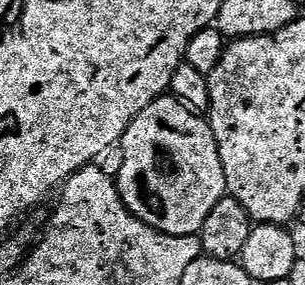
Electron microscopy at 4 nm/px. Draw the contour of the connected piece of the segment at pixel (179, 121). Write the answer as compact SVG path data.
M164 94L133 118L123 135L122 148L123 161L117 171L117 183L121 198L131 215L153 230L170 236L198 236L213 206L217 206L217 202L228 195L225 170L221 166L221 154L217 150L210 123L182 100Z

